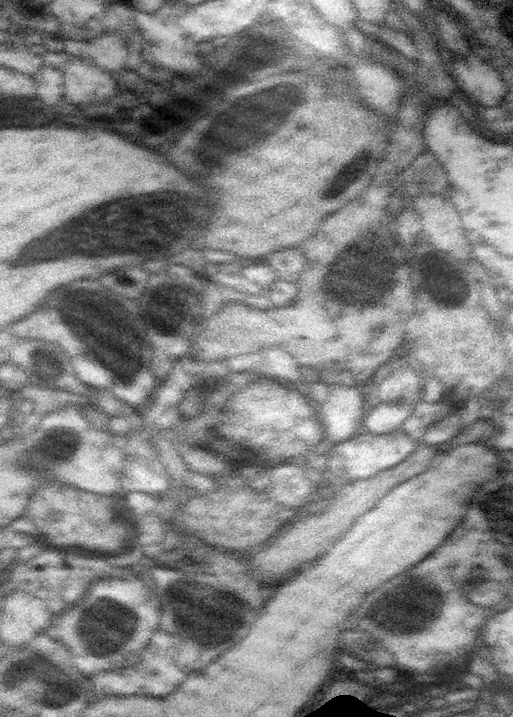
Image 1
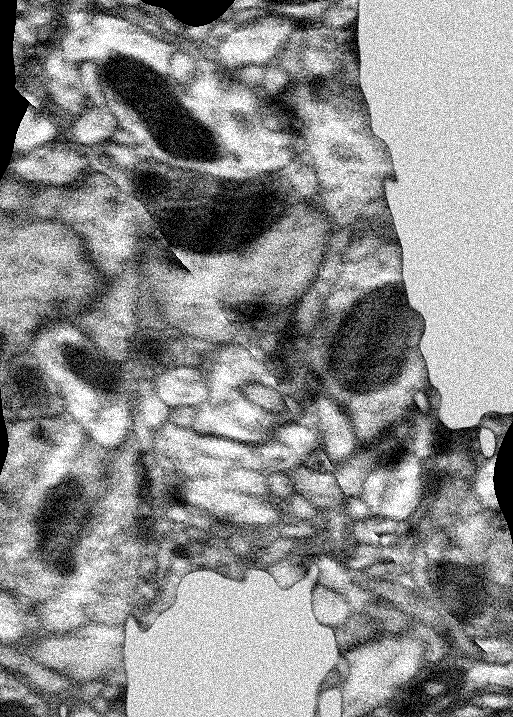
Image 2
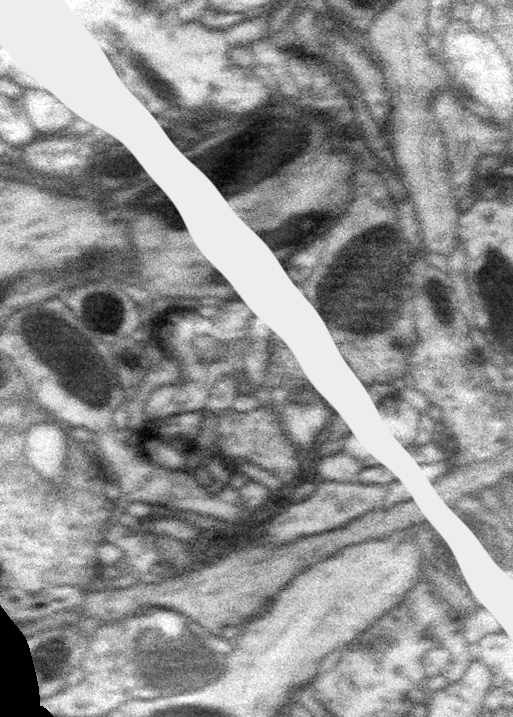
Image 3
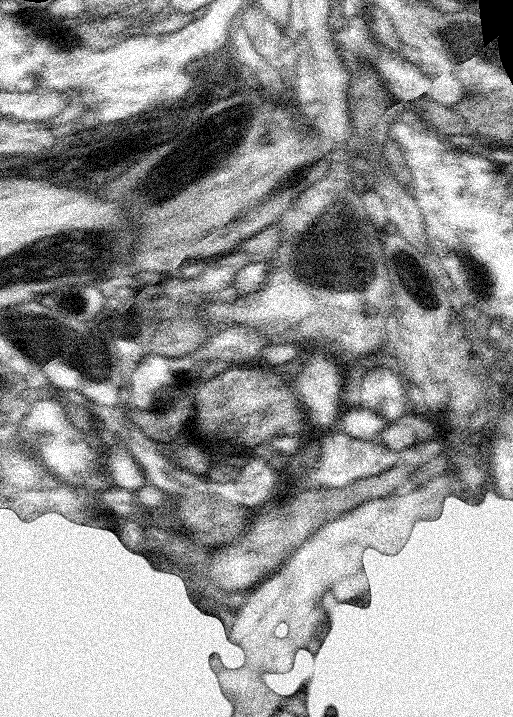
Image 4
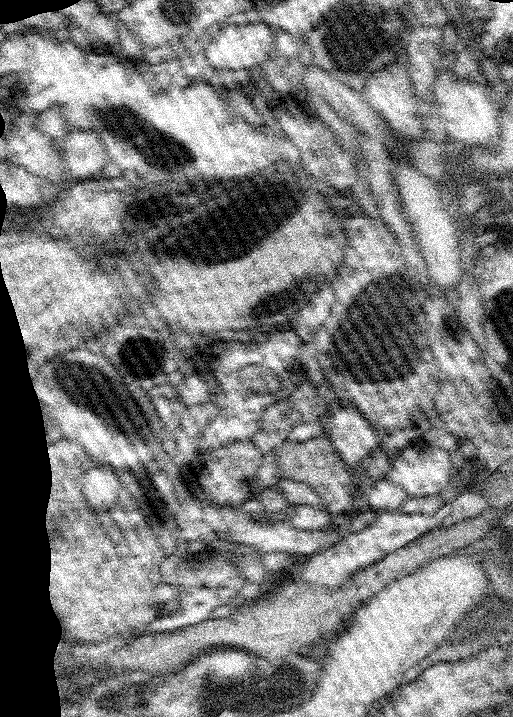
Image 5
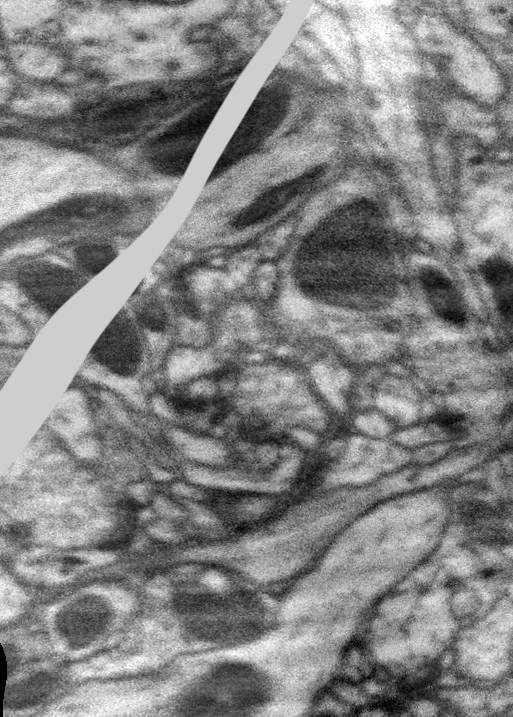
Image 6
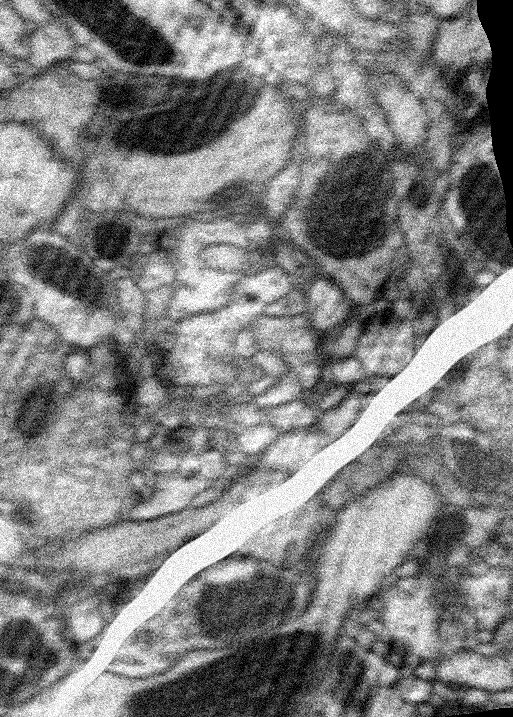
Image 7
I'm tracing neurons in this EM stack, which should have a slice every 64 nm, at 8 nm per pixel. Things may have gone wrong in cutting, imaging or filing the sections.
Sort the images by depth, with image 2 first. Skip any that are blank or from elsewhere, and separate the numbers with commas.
2, 7, 5, 3, 6, 4, 1

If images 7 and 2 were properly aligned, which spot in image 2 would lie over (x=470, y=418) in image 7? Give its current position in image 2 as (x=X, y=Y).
(x=451, y=538)

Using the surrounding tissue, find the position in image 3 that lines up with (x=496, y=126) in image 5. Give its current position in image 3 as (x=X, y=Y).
(x=507, y=74)

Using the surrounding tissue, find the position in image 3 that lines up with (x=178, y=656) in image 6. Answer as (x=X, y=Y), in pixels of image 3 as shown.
(x=131, y=701)

